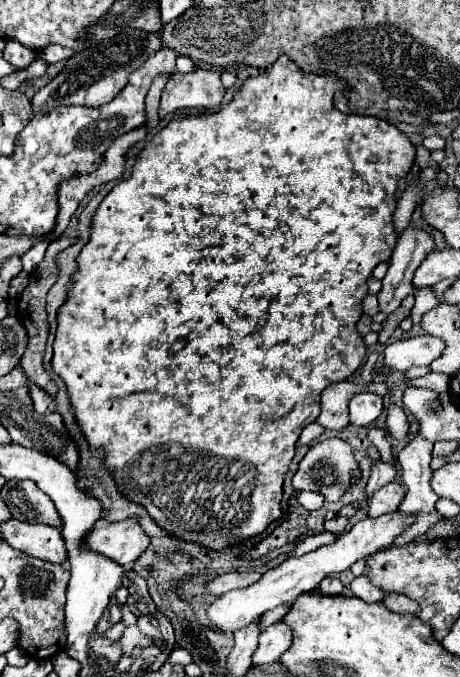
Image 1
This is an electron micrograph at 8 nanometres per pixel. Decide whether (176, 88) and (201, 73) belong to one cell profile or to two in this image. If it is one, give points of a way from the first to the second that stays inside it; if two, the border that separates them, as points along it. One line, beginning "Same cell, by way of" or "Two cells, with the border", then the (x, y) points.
Same cell, by way of (183, 82)

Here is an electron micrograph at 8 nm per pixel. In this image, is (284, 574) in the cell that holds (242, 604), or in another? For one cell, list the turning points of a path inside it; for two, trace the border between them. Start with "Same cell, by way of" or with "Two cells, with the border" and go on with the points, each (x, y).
Same cell, by way of (266, 593)

